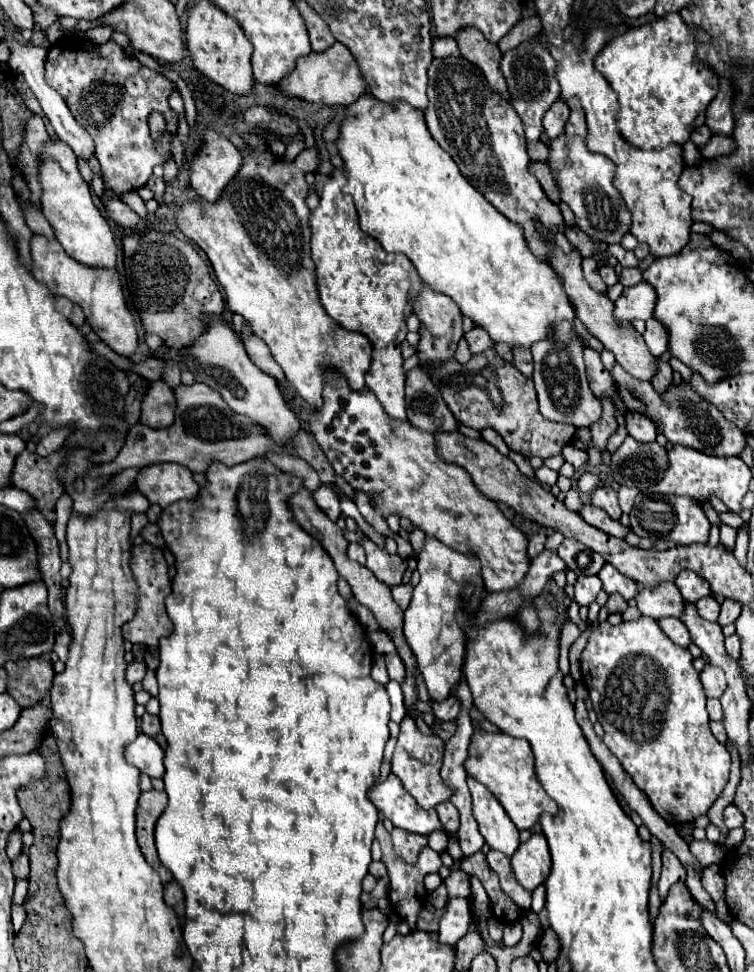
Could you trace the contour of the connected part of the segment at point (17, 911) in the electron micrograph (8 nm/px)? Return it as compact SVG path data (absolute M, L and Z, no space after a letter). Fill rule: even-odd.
M12 905L11 907L11 922L15 933L19 932L24 924L26 913L22 905Z

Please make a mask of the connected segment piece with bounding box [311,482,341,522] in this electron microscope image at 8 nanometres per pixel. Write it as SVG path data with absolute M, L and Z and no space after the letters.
M321 482L321 486L319 486L311 496L313 496L313 500L317 502L317 506L319 506L333 522L337 522L337 518L339 518L339 514L341 514L337 490L335 490L331 484L323 484L323 482Z

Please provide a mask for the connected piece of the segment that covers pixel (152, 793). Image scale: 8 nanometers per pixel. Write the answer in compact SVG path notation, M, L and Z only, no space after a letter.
M149 790L143 792L139 798L139 806L137 806L137 842L141 852L145 854L147 862L155 868L155 872L161 878L161 884L169 884L173 880L171 872L161 864L157 850L155 850L155 822L161 816L161 812L167 806L167 794L165 792L157 792L157 790Z

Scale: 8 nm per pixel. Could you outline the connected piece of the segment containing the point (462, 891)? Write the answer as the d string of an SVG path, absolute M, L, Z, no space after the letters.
M453 870L449 878L445 878L445 886L449 898L469 898L469 876L461 870Z

